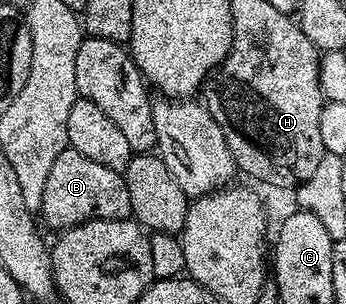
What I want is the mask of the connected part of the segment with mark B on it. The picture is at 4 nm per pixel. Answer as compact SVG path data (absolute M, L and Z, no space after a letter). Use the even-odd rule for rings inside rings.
M66 146L52 164L48 182L44 185L41 222L46 222L50 227L65 229L87 223L90 219L129 218L130 198L123 172L108 169L108 165L91 161L89 157L84 157L84 153L76 153L76 149Z

